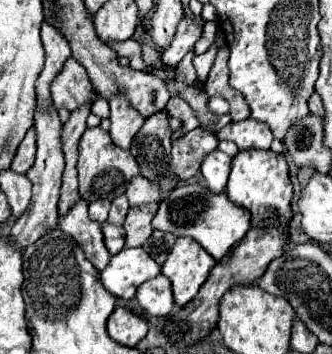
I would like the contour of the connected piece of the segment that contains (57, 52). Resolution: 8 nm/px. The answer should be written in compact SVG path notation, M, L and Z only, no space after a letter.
M48 22L42 24L40 34L42 34L44 50L46 50L46 62L44 62L44 68L42 68L42 72L40 72L38 80L36 80L36 94L38 94L38 102L40 104L50 104L50 82L62 70L62 64L68 60L70 44Z

